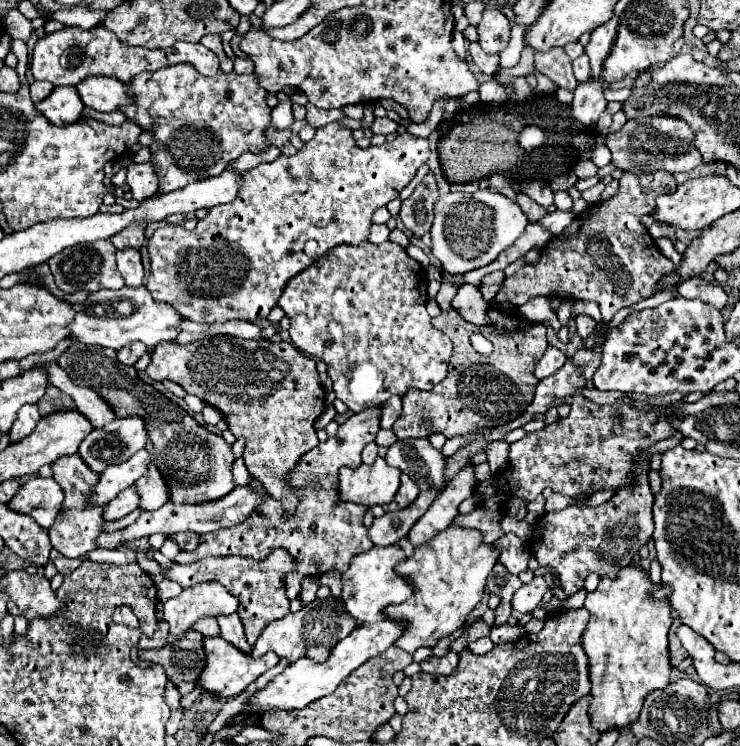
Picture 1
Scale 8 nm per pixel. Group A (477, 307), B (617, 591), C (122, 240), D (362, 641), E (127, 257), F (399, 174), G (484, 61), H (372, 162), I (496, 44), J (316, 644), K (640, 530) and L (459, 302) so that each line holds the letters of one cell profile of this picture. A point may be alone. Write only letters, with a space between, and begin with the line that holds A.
A L
B
C
D
E
F H
G
I
J
K

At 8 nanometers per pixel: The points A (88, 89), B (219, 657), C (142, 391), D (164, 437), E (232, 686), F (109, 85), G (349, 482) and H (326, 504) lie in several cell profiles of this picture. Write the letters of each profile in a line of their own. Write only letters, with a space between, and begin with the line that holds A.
A F
B E
C D
G
H

